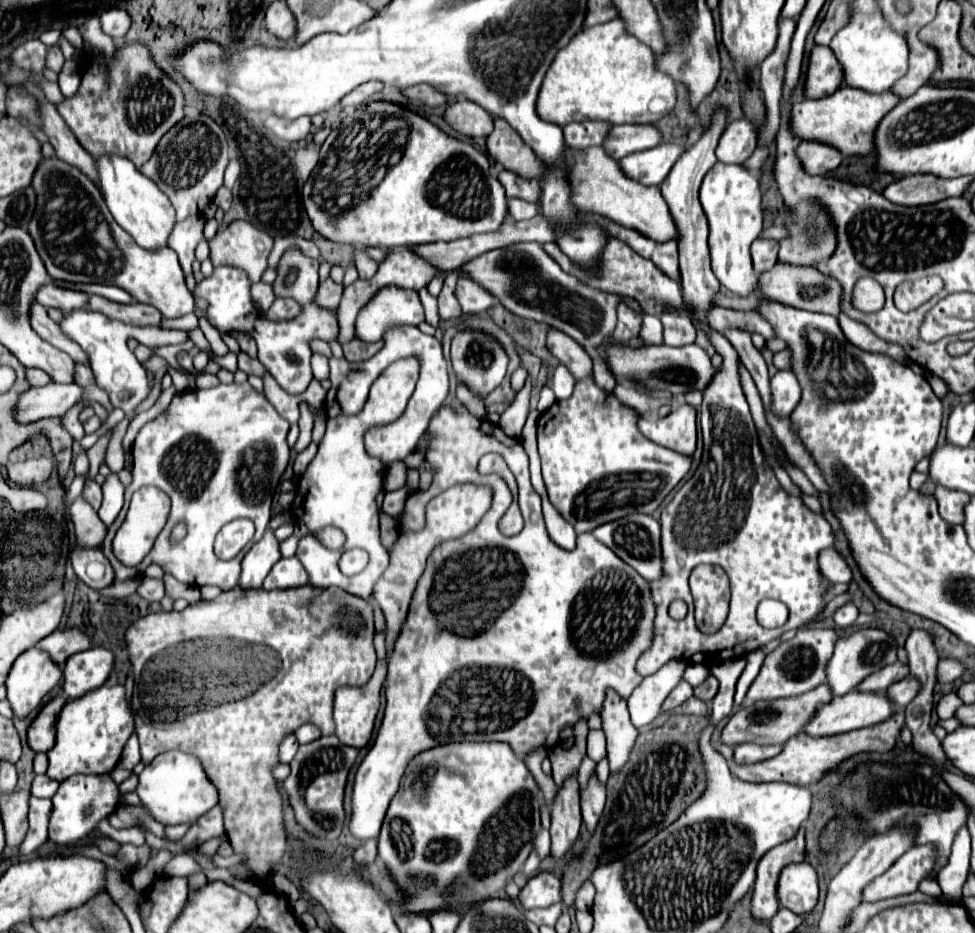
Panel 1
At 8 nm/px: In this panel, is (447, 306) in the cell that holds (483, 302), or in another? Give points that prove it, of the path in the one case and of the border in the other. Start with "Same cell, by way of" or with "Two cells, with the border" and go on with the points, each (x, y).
Two cells, with the border (460, 277), (460, 279), (457, 281), (454, 294), (456, 300), (459, 302), (460, 312), (463, 314), (464, 317)

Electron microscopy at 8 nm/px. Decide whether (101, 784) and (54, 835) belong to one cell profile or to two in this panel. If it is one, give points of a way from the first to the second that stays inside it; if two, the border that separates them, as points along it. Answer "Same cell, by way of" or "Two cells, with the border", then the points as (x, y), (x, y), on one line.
Same cell, by way of (74, 813), (60, 835)

